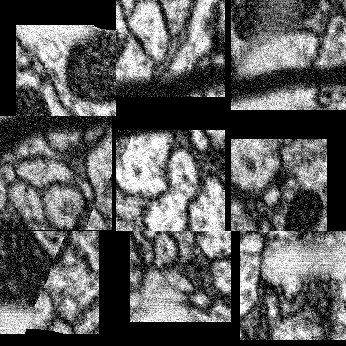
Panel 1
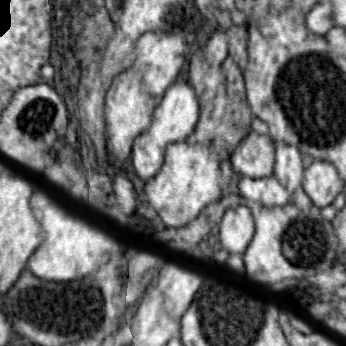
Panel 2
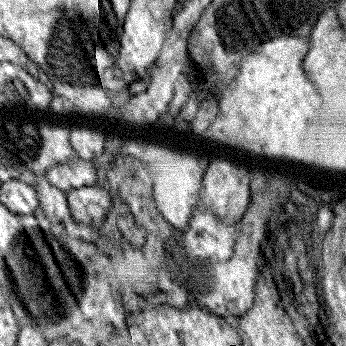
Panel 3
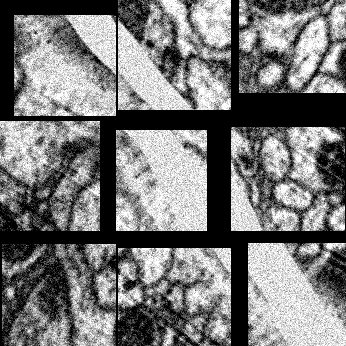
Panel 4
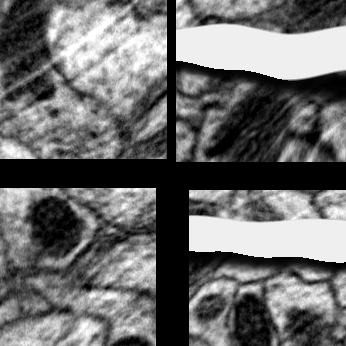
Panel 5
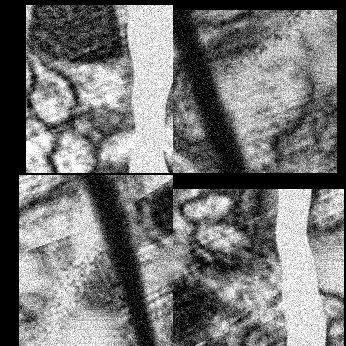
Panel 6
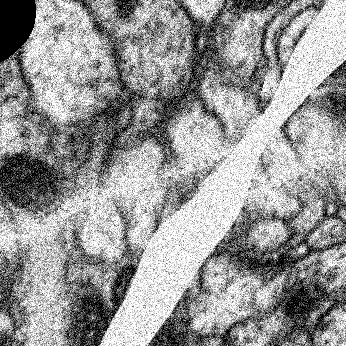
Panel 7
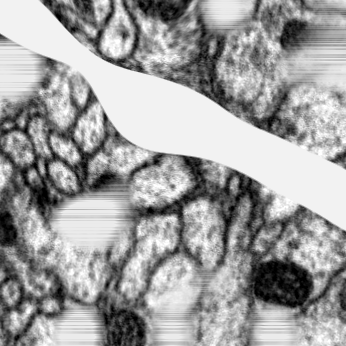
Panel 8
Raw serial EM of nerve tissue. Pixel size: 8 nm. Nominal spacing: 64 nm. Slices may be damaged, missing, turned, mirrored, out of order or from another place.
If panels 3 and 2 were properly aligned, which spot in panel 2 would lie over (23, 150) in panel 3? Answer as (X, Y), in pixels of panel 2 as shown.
(300, 235)

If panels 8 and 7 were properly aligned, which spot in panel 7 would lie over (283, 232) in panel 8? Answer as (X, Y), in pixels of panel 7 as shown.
(41, 126)

